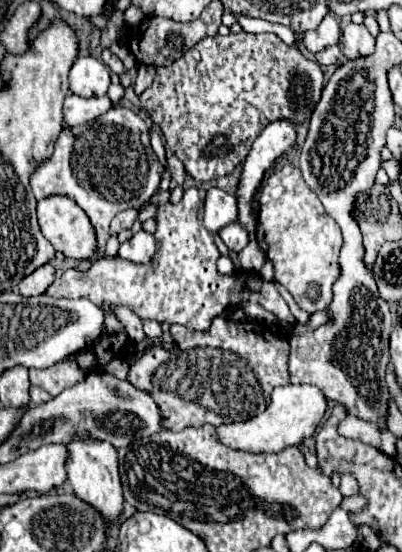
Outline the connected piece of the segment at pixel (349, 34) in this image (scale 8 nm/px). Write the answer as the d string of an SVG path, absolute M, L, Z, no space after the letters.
M350 22L342 32L342 52L352 60L374 52L374 36L364 24Z

